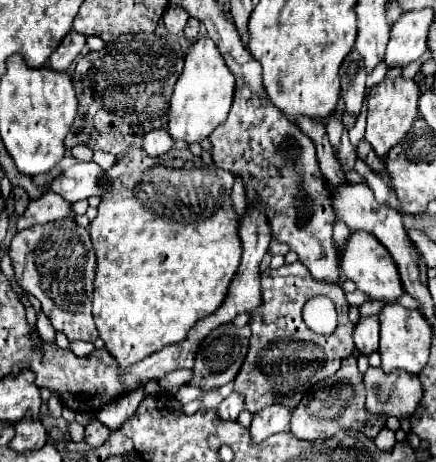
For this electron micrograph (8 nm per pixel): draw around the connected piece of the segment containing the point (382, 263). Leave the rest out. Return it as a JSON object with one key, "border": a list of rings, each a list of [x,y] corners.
{"border":[[[357,231],[351,233],[349,247],[345,247],[345,253],[341,257],[341,269],[343,269],[343,275],[351,279],[357,285],[357,289],[369,295],[369,299],[373,301],[385,301],[393,305],[403,295],[401,277],[393,257],[389,257],[389,251],[381,247],[381,243],[371,233],[357,233]]]}

